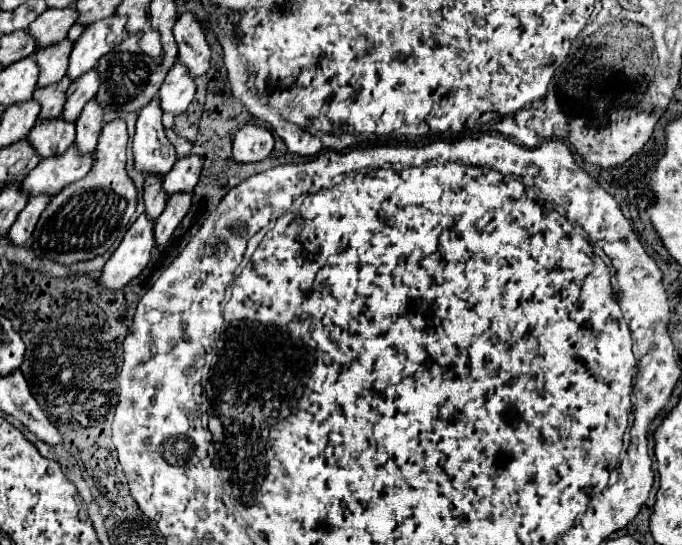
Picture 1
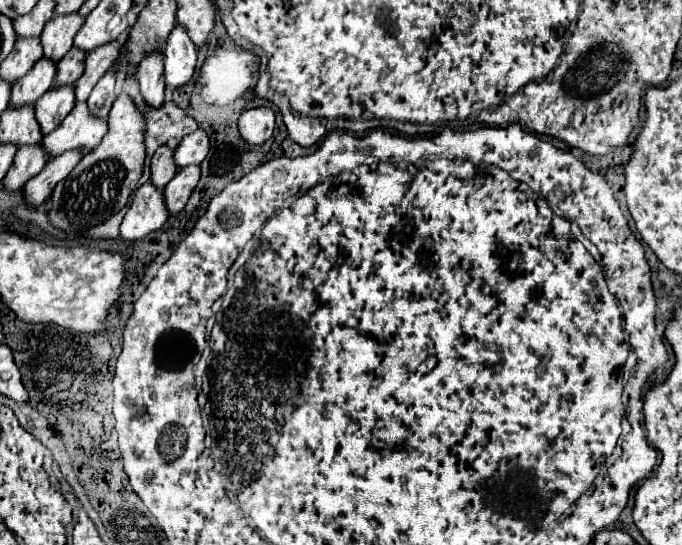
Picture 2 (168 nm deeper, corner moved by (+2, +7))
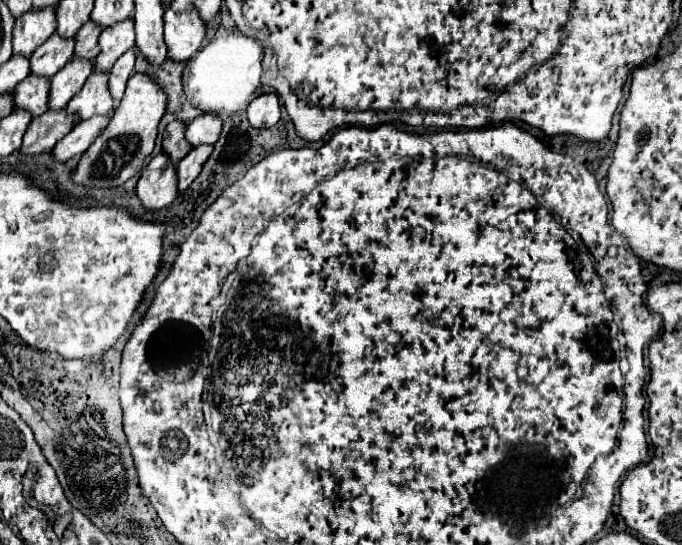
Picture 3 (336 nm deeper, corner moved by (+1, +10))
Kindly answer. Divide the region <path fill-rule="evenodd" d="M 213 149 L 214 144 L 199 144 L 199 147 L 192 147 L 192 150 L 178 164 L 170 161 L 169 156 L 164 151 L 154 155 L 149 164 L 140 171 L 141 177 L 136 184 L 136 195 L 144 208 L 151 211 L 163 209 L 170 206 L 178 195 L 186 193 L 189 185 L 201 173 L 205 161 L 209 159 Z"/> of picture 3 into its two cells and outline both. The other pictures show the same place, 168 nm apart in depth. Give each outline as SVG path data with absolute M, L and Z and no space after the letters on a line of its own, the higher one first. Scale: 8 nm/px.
M199 144L199 147L192 147L187 156L176 164L180 194L186 193L189 185L199 176L213 149L214 144Z
M164 151L154 155L140 173L136 195L145 209L163 209L180 195L176 164Z

